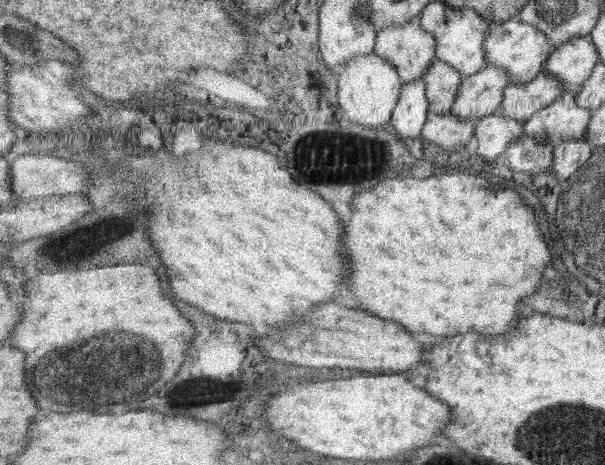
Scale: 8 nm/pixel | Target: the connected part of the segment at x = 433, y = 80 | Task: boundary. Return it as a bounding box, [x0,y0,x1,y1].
[424,59,463,115]

